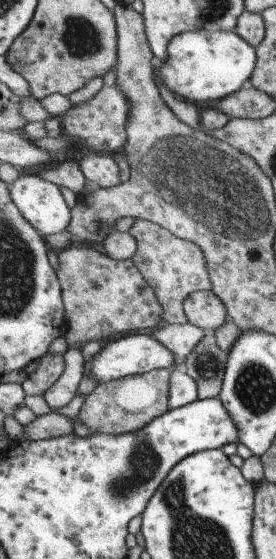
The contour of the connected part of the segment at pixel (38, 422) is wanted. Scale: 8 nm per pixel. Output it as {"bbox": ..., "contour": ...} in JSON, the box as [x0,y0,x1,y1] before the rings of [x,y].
{"bbox":[27,411,75,441],"contour":[[[56,411],[37,417],[34,422],[27,425],[29,440],[43,441],[69,434],[75,434],[72,422],[68,419],[68,415]]]}

